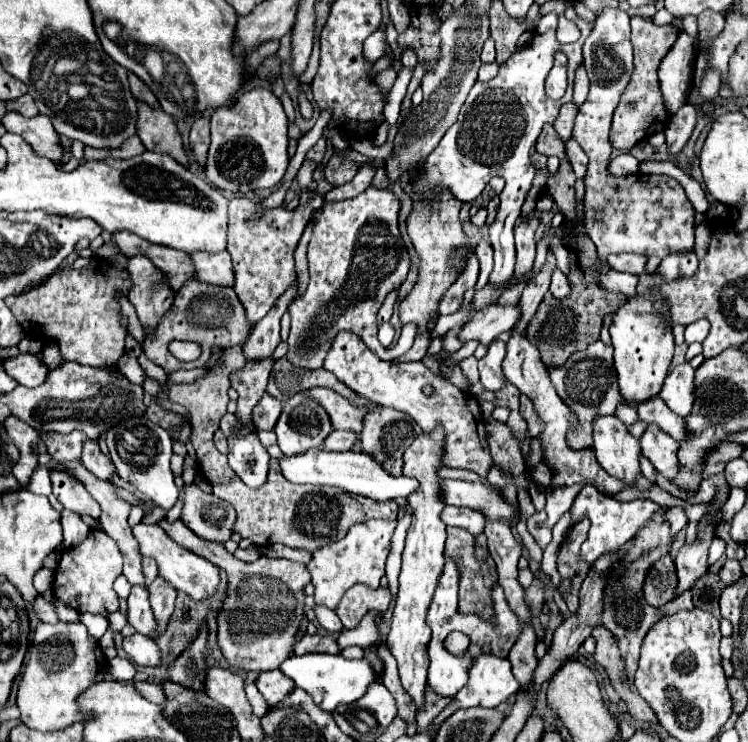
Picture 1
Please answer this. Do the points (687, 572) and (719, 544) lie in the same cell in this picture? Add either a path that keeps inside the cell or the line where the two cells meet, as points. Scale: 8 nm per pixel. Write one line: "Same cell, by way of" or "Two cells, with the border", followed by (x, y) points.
Two cells, with the border (709, 566), (707, 562), (708, 551), (710, 548), (710, 543), (712, 542), (712, 539), (714, 539), (715, 536)

